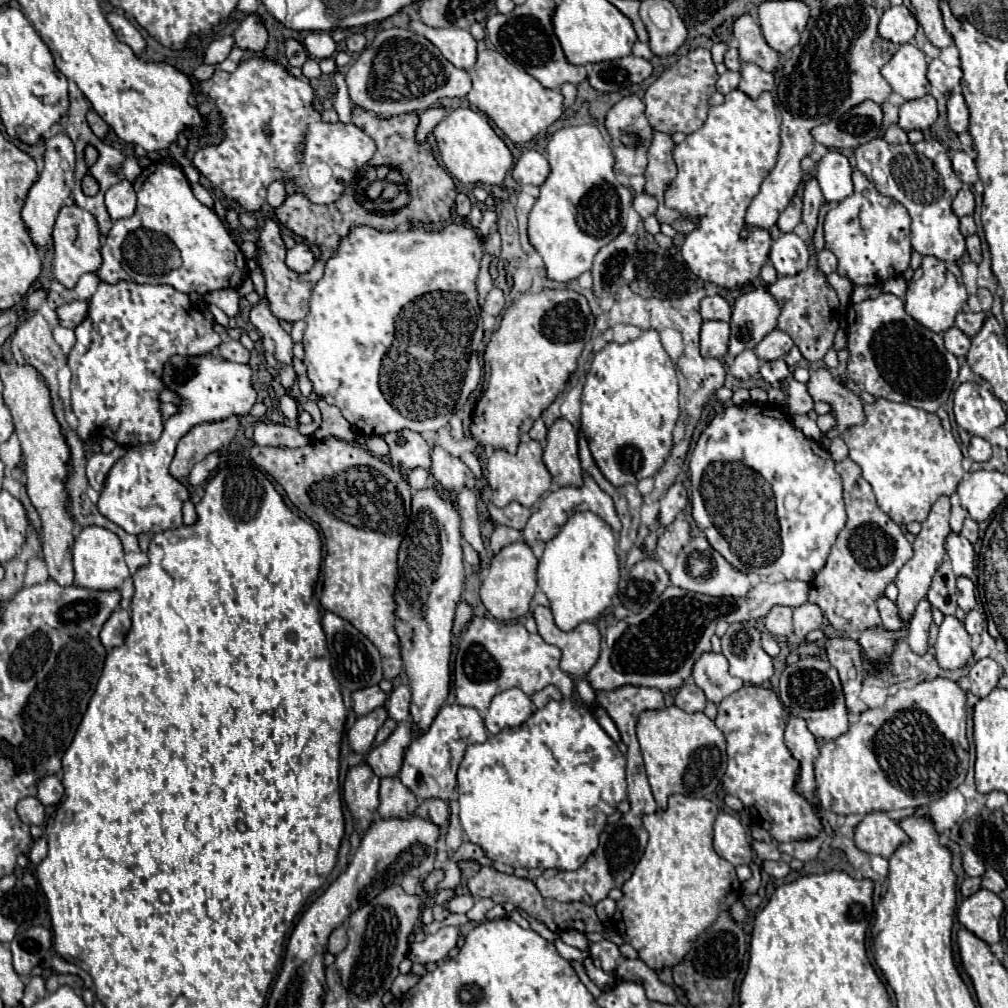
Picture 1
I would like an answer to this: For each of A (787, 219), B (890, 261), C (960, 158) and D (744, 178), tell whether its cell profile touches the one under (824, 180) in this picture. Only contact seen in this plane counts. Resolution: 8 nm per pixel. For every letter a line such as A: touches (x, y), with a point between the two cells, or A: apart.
A: apart
B: touches (851, 193)
C: apart
D: apart

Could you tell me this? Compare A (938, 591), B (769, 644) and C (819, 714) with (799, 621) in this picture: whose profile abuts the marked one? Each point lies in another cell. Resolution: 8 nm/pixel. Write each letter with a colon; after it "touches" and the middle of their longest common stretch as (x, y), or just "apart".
A: apart
B: apart
C: apart

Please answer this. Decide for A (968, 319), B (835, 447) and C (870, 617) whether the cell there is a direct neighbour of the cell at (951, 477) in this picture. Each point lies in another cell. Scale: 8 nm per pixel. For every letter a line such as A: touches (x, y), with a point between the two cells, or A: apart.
A: apart
B: touches (846, 445)
C: touches (874, 493)

